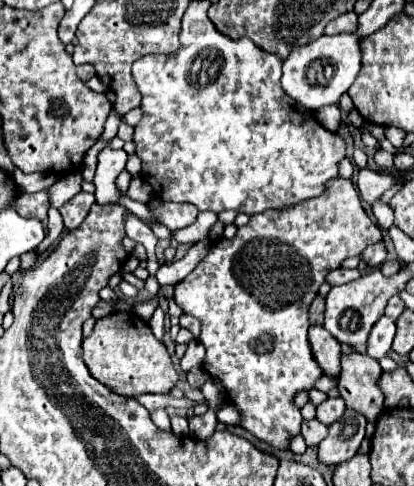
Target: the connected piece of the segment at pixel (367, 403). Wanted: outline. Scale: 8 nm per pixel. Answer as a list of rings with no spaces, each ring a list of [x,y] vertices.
[[[341,354],[341,376],[337,384],[341,398],[347,408],[365,414],[371,422],[379,418],[385,400],[377,386],[381,372],[379,362],[367,354]]]

